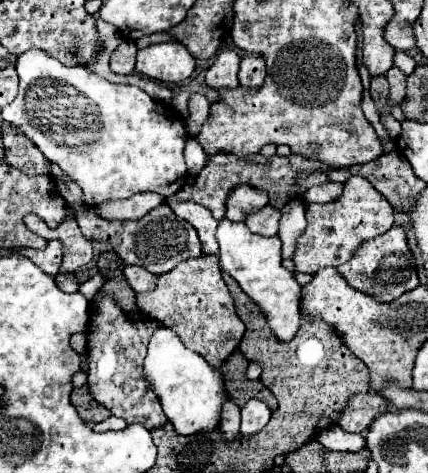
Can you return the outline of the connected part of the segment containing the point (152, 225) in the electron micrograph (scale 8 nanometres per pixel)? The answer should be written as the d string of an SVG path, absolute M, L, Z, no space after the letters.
M165 203L155 207L153 211L149 211L139 221L105 221L91 207L79 207L75 211L75 219L79 221L79 227L81 227L85 239L109 241L113 245L115 253L127 265L143 265L153 275L169 273L181 261L201 255L201 241L197 237L197 231L191 227L191 223L177 219L173 209Z

